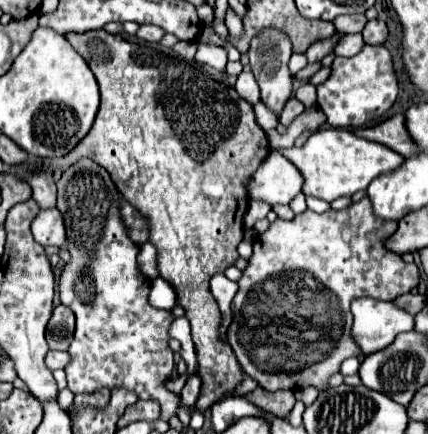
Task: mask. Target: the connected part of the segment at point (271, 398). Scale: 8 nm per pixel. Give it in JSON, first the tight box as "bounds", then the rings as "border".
{"bounds":[242,387,294,417],"border":[[[256,387],[252,393],[242,395],[256,407],[260,407],[266,413],[272,413],[276,417],[288,417],[288,413],[294,407],[294,393],[292,391],[266,391],[262,387]]]}

